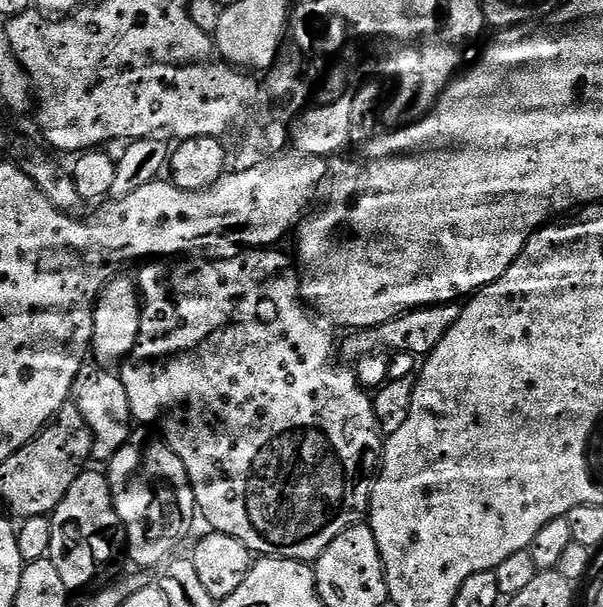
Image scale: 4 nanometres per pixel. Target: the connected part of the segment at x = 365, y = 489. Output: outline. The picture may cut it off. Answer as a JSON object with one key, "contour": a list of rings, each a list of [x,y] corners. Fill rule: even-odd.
{"contour":[[[212,246],[195,254],[156,258],[145,263],[138,277],[140,329],[132,352],[119,365],[118,375],[126,388],[133,421],[157,424],[163,443],[178,454],[178,458],[182,458],[199,515],[209,524],[207,527],[211,531],[238,538],[238,542],[245,544],[260,558],[314,562],[326,550],[326,546],[338,538],[338,534],[350,530],[367,517],[368,509],[372,506],[372,486],[376,483],[384,454],[385,437],[381,433],[369,389],[361,386],[359,377],[351,367],[338,362],[338,340],[332,337],[333,329],[302,303],[299,279],[287,272],[287,258],[276,251],[280,250],[271,247]]]}

